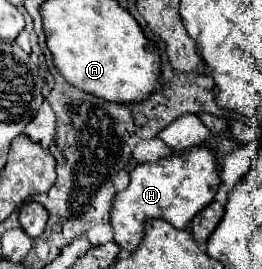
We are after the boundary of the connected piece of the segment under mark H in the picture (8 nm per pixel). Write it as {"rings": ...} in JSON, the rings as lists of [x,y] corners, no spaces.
{"rings":[[[205,145],[193,147],[193,151],[173,153],[163,157],[155,163],[137,165],[131,171],[129,187],[117,193],[115,205],[111,209],[111,227],[115,229],[115,243],[125,251],[135,251],[141,243],[141,225],[147,219],[165,219],[177,229],[187,229],[191,219],[205,209],[219,185],[219,167],[217,167],[217,153]]]}

